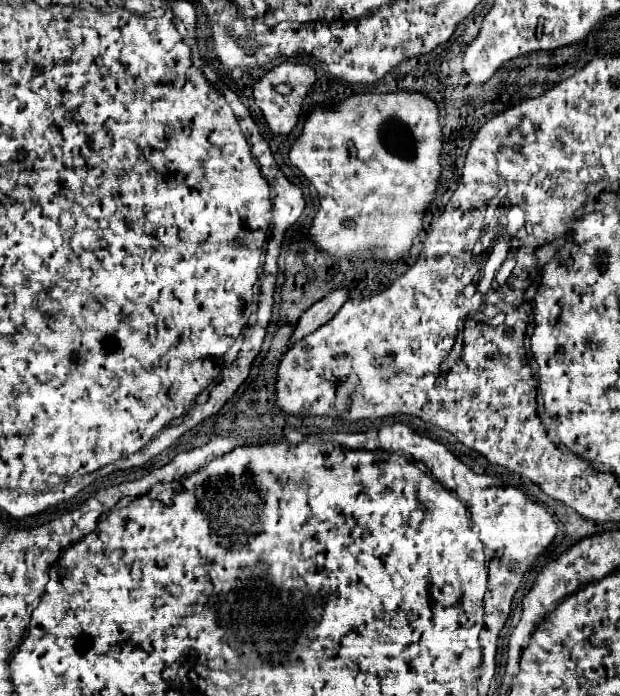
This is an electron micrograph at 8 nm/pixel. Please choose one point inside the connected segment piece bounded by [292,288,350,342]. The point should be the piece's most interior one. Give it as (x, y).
(322, 311)

